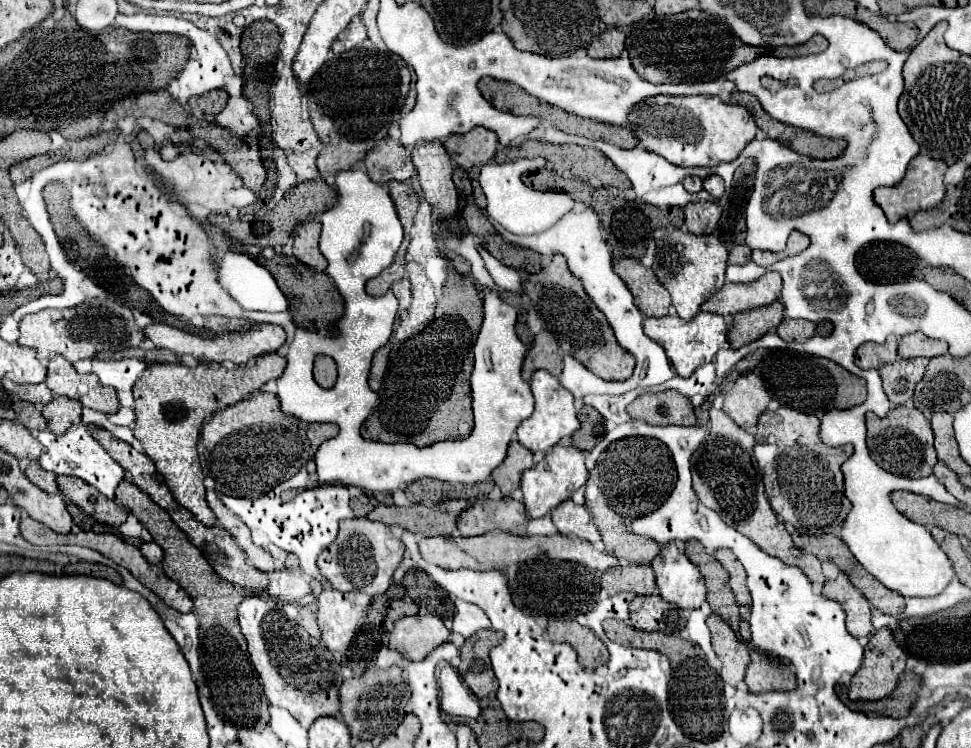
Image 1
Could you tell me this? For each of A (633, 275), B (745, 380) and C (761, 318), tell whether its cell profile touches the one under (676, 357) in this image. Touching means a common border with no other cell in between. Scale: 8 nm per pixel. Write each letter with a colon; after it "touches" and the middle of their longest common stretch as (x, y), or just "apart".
A: touches (658, 316)
B: apart
C: touches (726, 335)

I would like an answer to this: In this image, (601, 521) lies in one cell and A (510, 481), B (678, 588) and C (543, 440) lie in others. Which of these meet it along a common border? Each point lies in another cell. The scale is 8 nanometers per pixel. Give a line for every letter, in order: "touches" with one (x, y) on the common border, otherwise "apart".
A: apart
B: touches (656, 556)
C: apart

